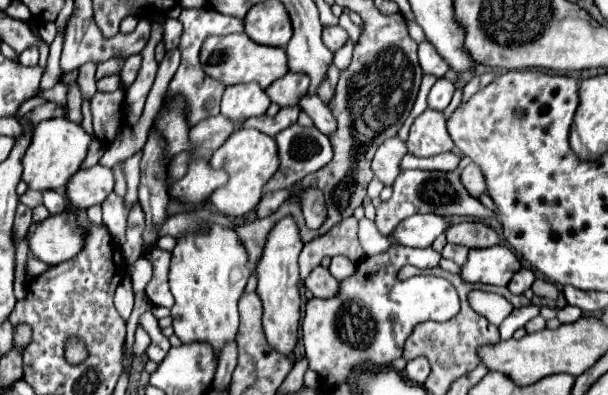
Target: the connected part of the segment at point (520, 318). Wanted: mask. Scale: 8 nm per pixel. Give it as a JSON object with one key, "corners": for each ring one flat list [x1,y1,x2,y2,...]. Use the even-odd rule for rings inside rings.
{"corners":[[534,304,526,306,526,308,512,310,512,314,500,324,500,336,502,336,502,340,510,340,512,334,518,328,522,328,528,320,532,320,536,314,540,314,540,306,534,306]]}

